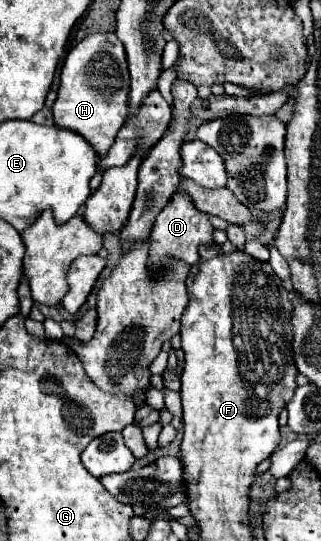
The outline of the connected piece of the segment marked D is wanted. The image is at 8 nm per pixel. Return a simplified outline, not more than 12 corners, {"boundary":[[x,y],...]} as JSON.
{"boundary":[[175,194],[151,230],[147,268],[157,278],[213,242],[209,216]]}

